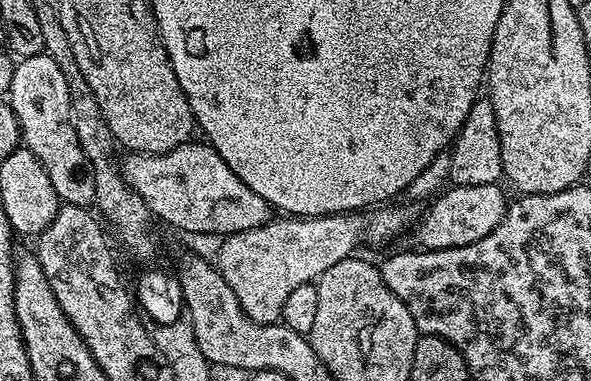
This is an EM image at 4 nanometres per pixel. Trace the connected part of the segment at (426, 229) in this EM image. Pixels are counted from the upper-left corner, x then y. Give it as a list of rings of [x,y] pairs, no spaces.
[[[480,184],[479,186],[455,186],[443,189],[429,203],[430,206],[426,210],[426,215],[417,223],[418,226],[418,242],[423,251],[428,250],[447,250],[448,248],[460,248],[464,244],[476,244],[476,240],[484,240],[484,236],[488,236],[495,230],[504,220],[508,209],[508,198],[502,195],[501,185]]]

